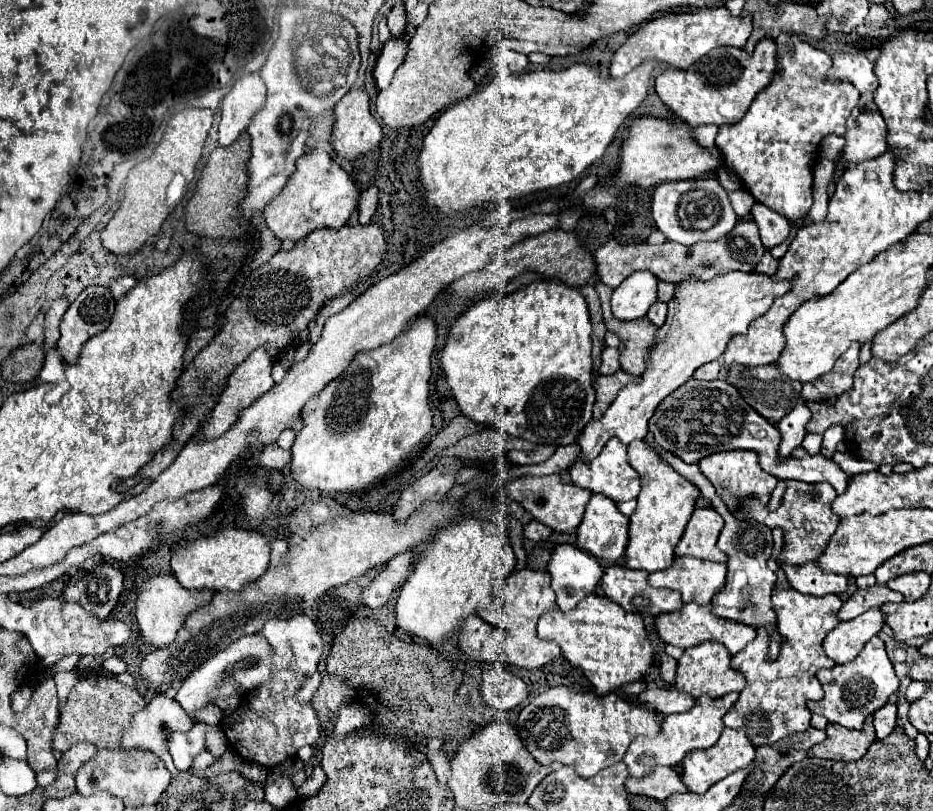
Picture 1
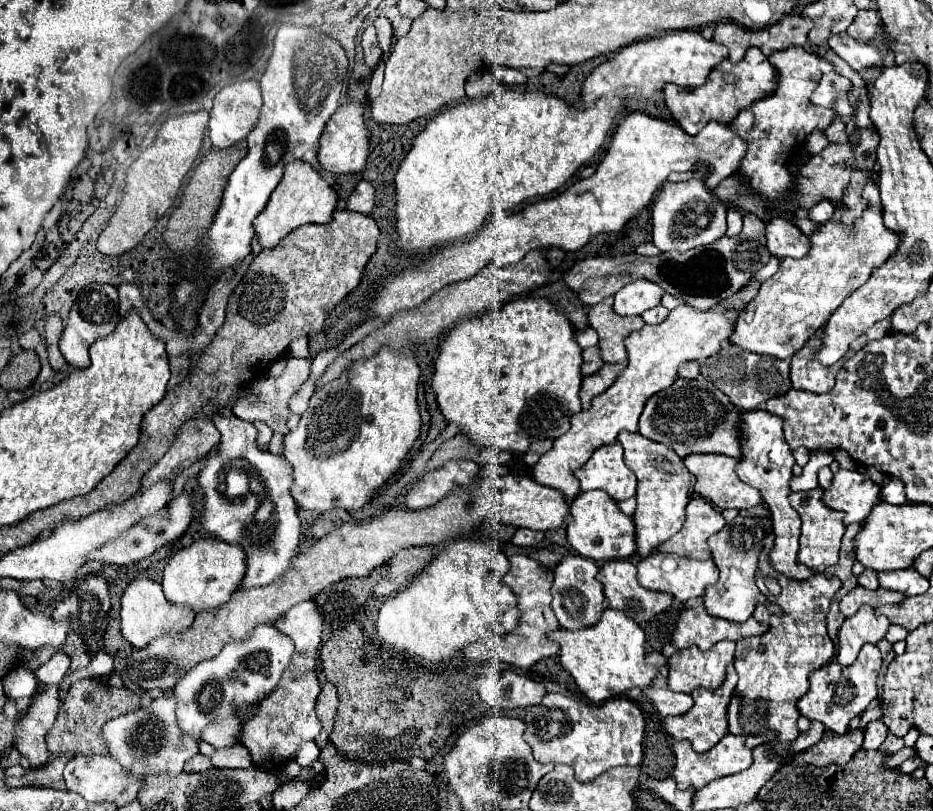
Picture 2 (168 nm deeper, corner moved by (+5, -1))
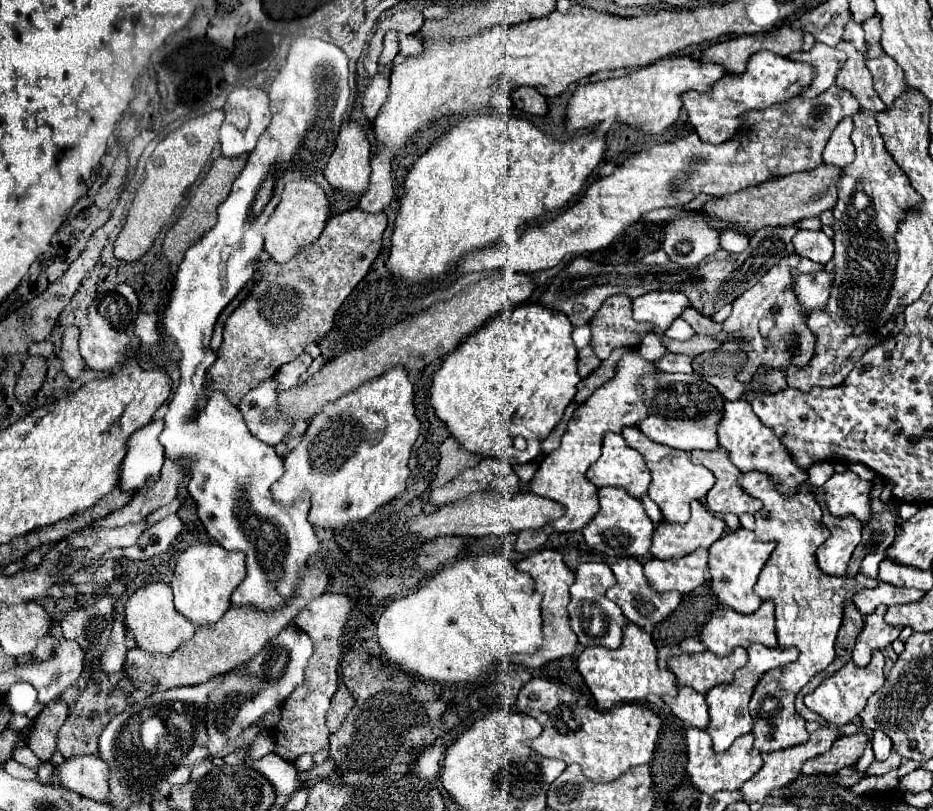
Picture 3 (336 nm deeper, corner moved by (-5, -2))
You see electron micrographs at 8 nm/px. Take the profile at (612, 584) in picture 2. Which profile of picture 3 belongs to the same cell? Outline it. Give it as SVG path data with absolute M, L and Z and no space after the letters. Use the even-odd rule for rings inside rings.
M621 557L621 559L617 559L617 561L611 565L611 569L613 569L615 577L617 577L617 583L607 591L607 597L609 597L611 601L615 601L615 603L623 609L625 617L627 617L631 623L643 627L645 631L651 631L659 621L663 621L669 613L673 613L673 611L679 607L679 603L681 603L681 593L679 593L679 591L657 593L655 589L651 589L651 585L647 583L647 579L645 579L645 575L643 575L643 565L641 565L637 559L633 559L633 557Z

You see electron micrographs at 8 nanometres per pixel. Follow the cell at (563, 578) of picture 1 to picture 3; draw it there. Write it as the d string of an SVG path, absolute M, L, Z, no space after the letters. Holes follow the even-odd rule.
M581 563L575 571L575 583L571 585L569 617L571 617L571 629L577 633L579 643L583 647L601 645L607 649L617 649L621 645L627 617L613 601L605 597L605 591L613 585L615 585L615 575L607 563Z

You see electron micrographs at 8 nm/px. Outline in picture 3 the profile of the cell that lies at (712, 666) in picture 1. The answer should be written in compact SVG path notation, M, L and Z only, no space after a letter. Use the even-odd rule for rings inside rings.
M737 647L733 653L719 657L711 651L693 653L693 655L679 655L667 661L667 667L677 675L677 685L693 687L699 693L707 693L715 685L729 683L733 673L747 663L747 651Z

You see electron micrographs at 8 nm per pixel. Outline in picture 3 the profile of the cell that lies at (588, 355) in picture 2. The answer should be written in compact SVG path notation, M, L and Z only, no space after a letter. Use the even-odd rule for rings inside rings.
M583 347L583 349L579 349L577 351L579 353L579 363L577 363L577 371L579 371L579 377L581 379L585 379L595 367L599 367L599 359L597 359L597 355L593 353L593 349L591 347Z

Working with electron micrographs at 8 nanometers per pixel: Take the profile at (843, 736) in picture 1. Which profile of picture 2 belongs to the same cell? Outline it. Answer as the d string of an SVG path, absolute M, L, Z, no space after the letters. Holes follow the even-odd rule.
M863 728L849 730L843 736L825 730L821 742L793 756L793 764L815 764L815 766L847 764L853 758L853 754L861 750L861 746L863 746Z

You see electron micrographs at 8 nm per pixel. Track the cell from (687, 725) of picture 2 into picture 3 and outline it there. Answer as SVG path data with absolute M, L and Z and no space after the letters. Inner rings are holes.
M753 643L749 645L747 649L749 653L749 661L743 669L739 669L735 673L735 679L727 685L719 685L719 687L713 687L709 693L707 693L707 703L709 703L709 727L707 727L707 733L713 737L713 749L717 753L723 753L725 749L731 747L731 743L745 735L745 733L751 733L751 727L753 727L753 719L749 715L749 699L753 695L753 689L759 681L759 677L775 667L783 667L787 663L793 663L797 659L797 651L791 649L791 647L775 647L775 649L769 649L769 647L763 647L761 643Z

